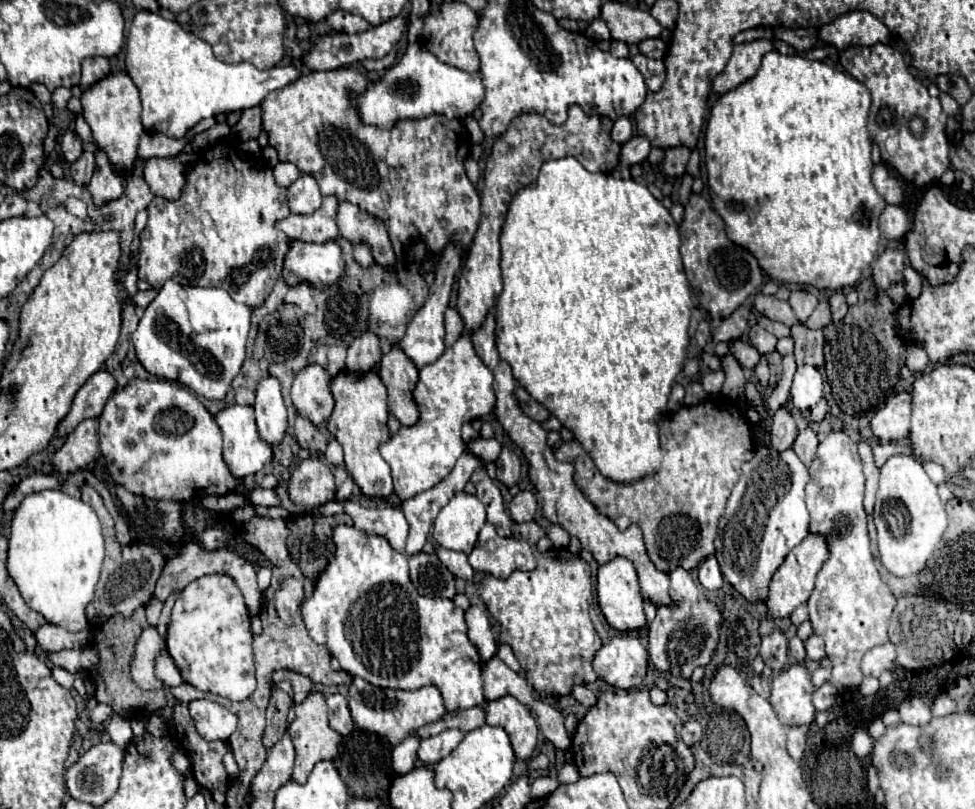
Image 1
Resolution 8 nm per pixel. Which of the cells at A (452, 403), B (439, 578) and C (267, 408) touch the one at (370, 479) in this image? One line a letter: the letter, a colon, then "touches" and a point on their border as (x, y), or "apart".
A: touches (387, 462)
B: apart
C: apart

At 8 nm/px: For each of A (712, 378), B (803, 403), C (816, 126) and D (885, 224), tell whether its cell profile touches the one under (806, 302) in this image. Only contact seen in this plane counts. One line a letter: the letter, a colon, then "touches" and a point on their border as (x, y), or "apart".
A: apart
B: apart
C: touches (804, 287)
D: apart

